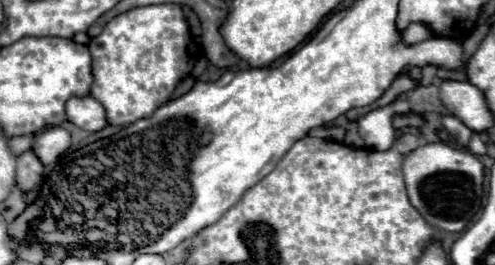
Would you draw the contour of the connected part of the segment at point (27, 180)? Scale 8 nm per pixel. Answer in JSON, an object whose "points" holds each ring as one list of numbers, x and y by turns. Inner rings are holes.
{"points":[[25,151,17,157,17,187,23,193,33,191,43,179,43,163,31,151]]}

